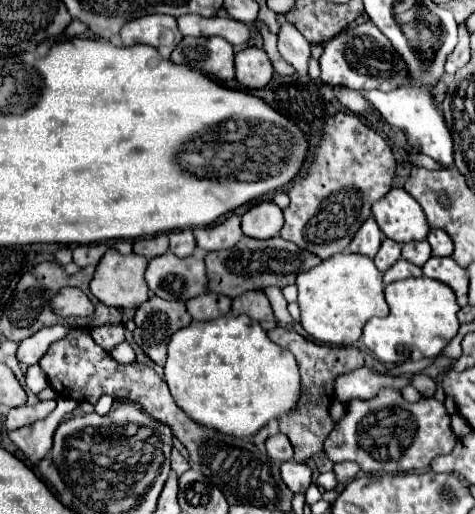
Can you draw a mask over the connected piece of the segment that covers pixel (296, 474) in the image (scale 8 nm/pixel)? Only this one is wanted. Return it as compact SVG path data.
M289 461L289 463L281 465L281 477L293 493L305 493L307 487L311 485L311 481L313 481L311 479L311 469L307 465L295 463L295 461Z

